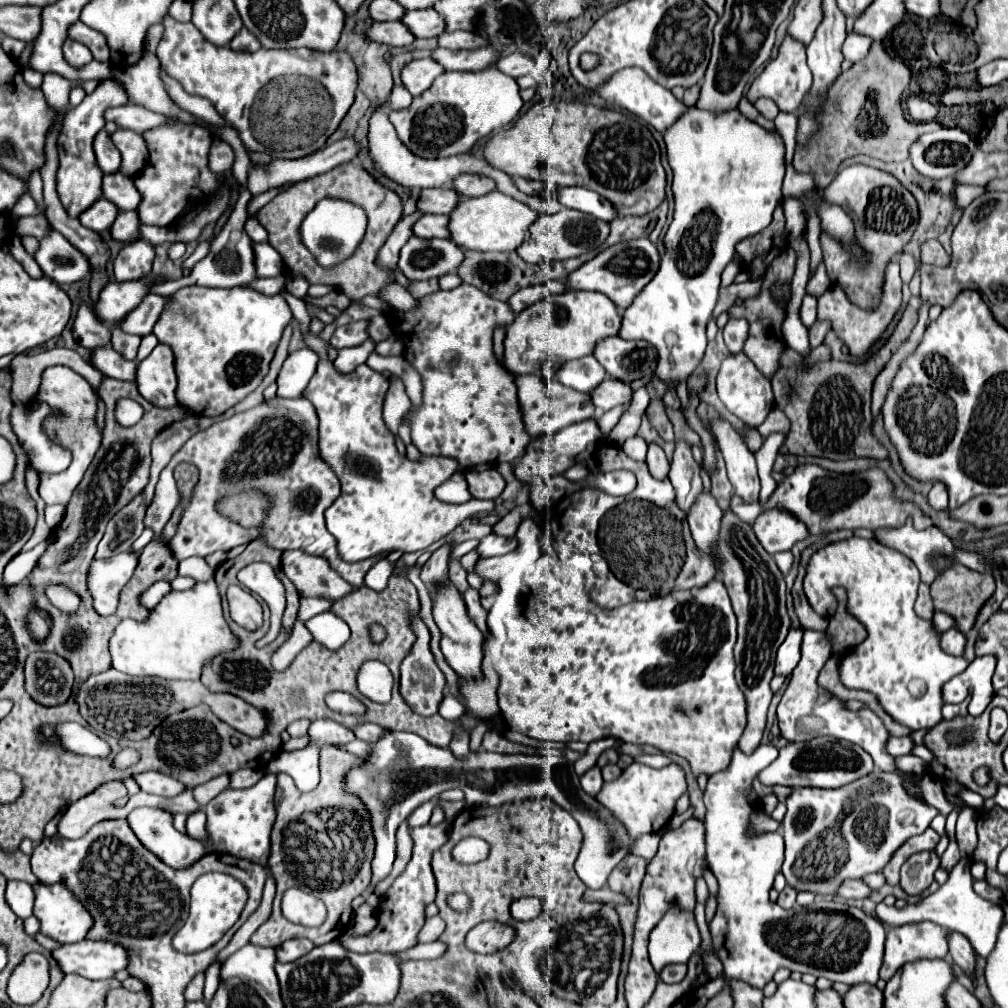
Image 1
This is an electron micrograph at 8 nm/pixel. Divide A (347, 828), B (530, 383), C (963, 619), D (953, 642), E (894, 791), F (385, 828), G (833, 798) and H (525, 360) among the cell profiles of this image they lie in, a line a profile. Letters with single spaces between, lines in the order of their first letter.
A
B
C
D
E G
F
H

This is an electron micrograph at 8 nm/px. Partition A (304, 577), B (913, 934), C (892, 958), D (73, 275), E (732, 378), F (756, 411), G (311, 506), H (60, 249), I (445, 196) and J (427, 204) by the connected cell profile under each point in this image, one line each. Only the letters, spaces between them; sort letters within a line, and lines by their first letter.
A
B C
D H
E F
G
I J

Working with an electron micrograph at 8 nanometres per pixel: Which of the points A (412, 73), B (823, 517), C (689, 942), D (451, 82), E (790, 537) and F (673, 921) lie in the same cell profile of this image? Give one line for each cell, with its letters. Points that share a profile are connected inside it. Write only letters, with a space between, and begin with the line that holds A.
A
B
C F
D
E

